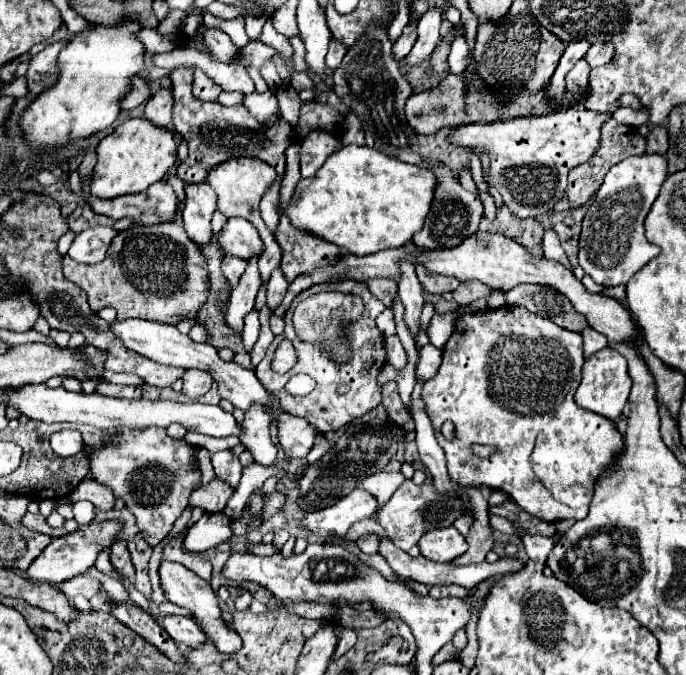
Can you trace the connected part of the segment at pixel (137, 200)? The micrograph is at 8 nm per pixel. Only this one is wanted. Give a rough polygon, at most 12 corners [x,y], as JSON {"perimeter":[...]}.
{"perimeter":[[166,181],[142,195],[94,199],[98,215],[134,225],[174,221],[180,201]]}

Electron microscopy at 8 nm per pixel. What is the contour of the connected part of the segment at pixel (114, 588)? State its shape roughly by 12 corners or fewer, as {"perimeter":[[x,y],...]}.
{"perimeter":[[92,567],[86,575],[102,581],[108,601],[126,603],[128,593],[116,579],[106,579]]}

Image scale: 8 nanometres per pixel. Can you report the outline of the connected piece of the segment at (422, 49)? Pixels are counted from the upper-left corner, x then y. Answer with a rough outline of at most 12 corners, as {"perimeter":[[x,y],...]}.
{"perimeter":[[440,7],[418,21],[418,41],[400,67],[406,75],[420,65],[440,39]]}

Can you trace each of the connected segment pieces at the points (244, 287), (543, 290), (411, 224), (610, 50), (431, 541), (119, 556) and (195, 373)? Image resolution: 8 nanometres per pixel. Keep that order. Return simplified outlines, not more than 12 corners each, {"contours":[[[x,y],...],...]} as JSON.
{"contours":[[[250,259],[230,293],[226,325],[242,333],[260,287],[258,261]],[[518,285],[508,305],[526,307],[568,331],[586,319],[556,289]],[[346,145],[278,213],[344,253],[406,245],[434,173]],[[596,43],[584,55],[590,67],[610,63],[614,45]],[[456,527],[430,529],[418,541],[430,561],[454,561],[468,543]],[[126,541],[110,547],[114,569],[134,579],[134,565]],[[186,369],[182,393],[188,399],[202,397],[212,377],[202,369]]]}

